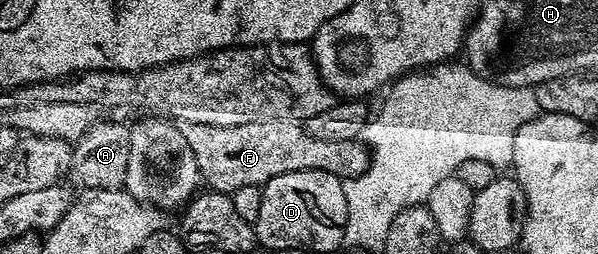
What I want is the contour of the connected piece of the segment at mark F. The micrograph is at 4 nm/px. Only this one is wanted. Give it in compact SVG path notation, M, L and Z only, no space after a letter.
M284 119L236 123L236 127L186 125L184 132L192 155L196 155L198 176L215 193L235 193L240 187L267 185L276 175L288 171L319 169L337 177L357 177L370 166L371 150L361 140L313 137L305 124Z

